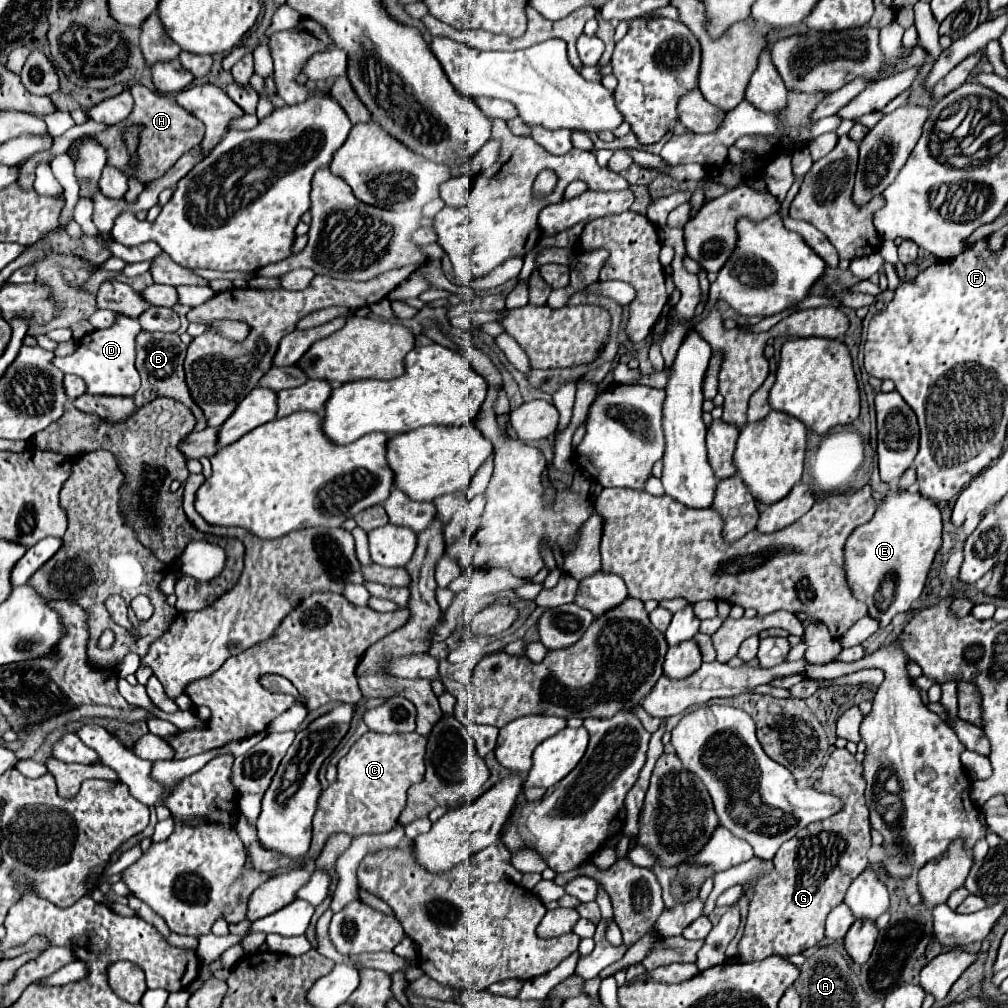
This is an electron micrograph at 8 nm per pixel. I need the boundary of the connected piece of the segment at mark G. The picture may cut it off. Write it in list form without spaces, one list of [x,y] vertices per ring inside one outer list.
[[[834,750],[826,762],[820,780],[814,784],[816,790],[842,796],[844,810],[828,820],[812,822],[800,830],[792,840],[774,856],[774,870],[762,876],[754,884],[754,898],[750,902],[744,936],[740,940],[740,954],[736,962],[764,960],[768,956],[792,956],[800,954],[810,946],[816,946],[824,938],[824,922],[832,908],[836,908],[852,880],[868,868],[870,842],[870,820],[864,800],[866,782],[862,778],[862,764],[846,750]]]

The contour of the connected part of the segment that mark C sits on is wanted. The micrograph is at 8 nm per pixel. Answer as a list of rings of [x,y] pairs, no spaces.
[[[366,732],[350,752],[338,764],[338,780],[330,784],[318,802],[318,812],[314,816],[314,838],[312,848],[302,858],[282,858],[282,854],[274,854],[274,850],[266,850],[258,840],[246,846],[252,866],[260,872],[270,872],[278,868],[308,864],[316,860],[322,852],[324,844],[332,834],[344,832],[352,838],[362,834],[382,834],[394,828],[400,812],[406,806],[406,790],[422,782],[424,778],[424,754],[426,754],[426,738],[410,732],[410,734],[370,734]]]

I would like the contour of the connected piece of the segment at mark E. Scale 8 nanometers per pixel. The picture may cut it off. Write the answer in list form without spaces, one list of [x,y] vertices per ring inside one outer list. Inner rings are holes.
[[[892,490],[880,502],[874,518],[868,524],[858,526],[850,534],[846,542],[848,584],[852,588],[852,594],[868,606],[868,616],[880,622],[880,628],[888,626],[896,614],[908,612],[912,602],[920,598],[934,554],[942,544],[940,532],[942,518],[938,506],[934,506],[928,498],[920,496],[918,492]],[[890,574],[894,576],[896,582],[894,600],[888,606],[888,610],[880,612],[876,608],[874,594],[880,590],[880,584]]]

